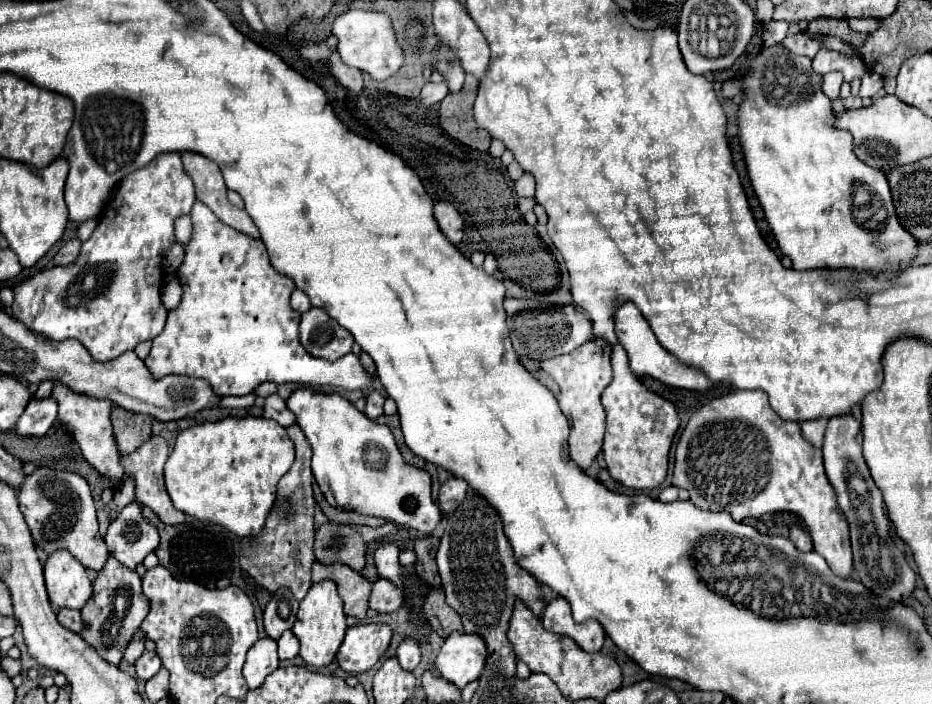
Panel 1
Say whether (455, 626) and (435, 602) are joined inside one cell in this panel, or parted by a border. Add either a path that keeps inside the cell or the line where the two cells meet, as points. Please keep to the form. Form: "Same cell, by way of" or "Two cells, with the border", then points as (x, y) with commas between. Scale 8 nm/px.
Same cell, by way of (446, 615)

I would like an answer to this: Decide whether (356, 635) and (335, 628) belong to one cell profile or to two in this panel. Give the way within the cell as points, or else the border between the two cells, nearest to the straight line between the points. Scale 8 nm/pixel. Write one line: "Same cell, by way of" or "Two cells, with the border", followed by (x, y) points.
Two cells, with the border (334, 661), (337, 650), (339, 649), (339, 646), (341, 646), (341, 644), (343, 643), (345, 632), (347, 631), (348, 627)

